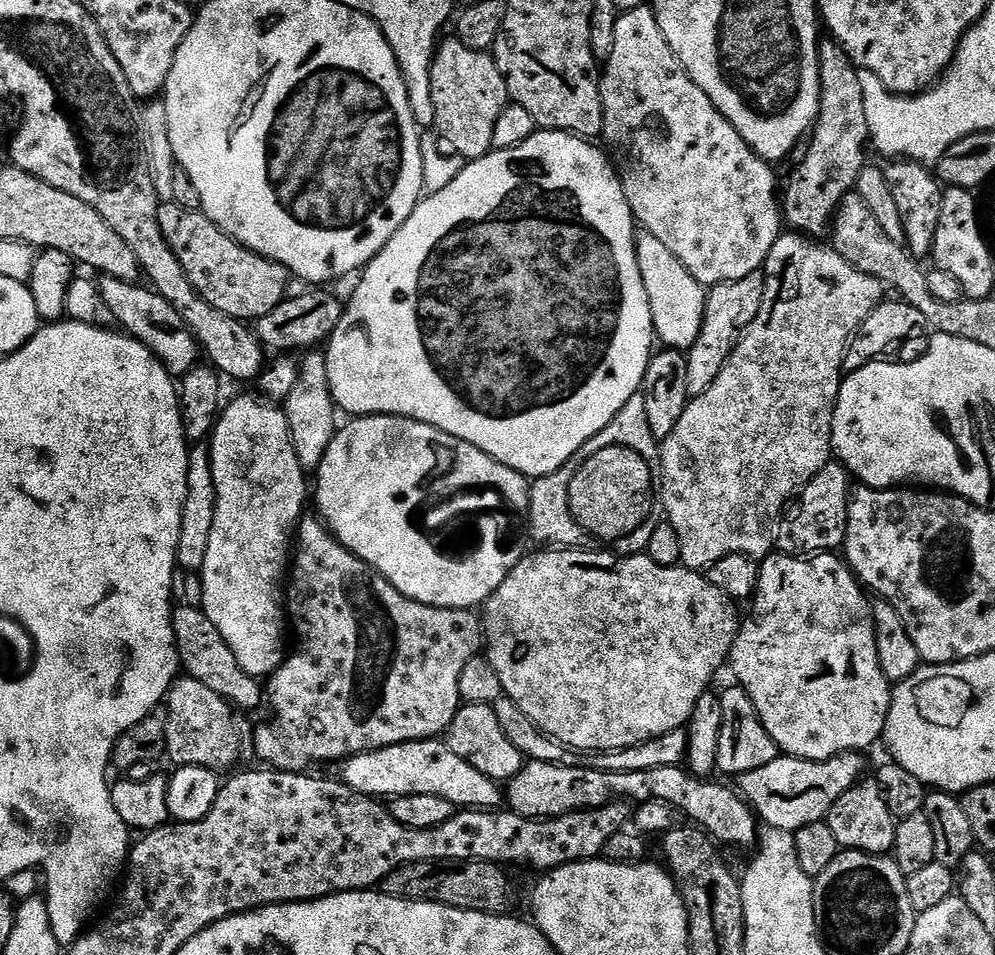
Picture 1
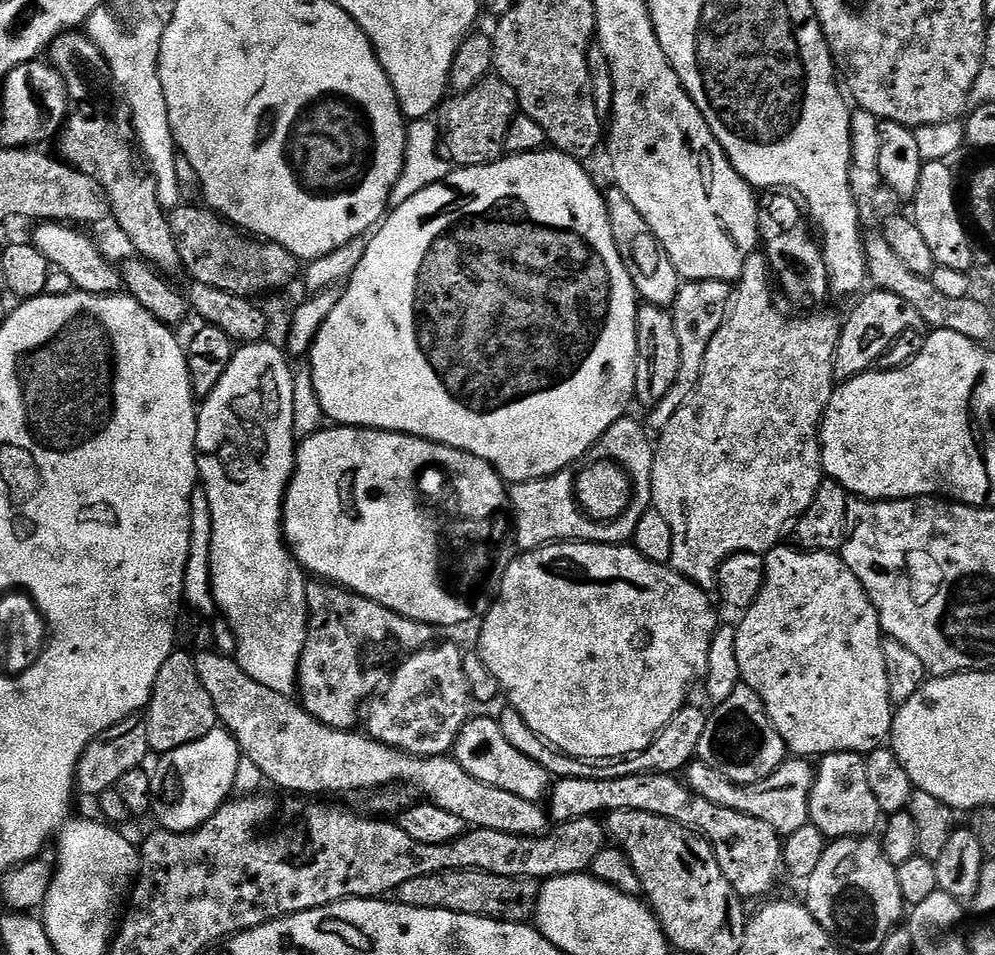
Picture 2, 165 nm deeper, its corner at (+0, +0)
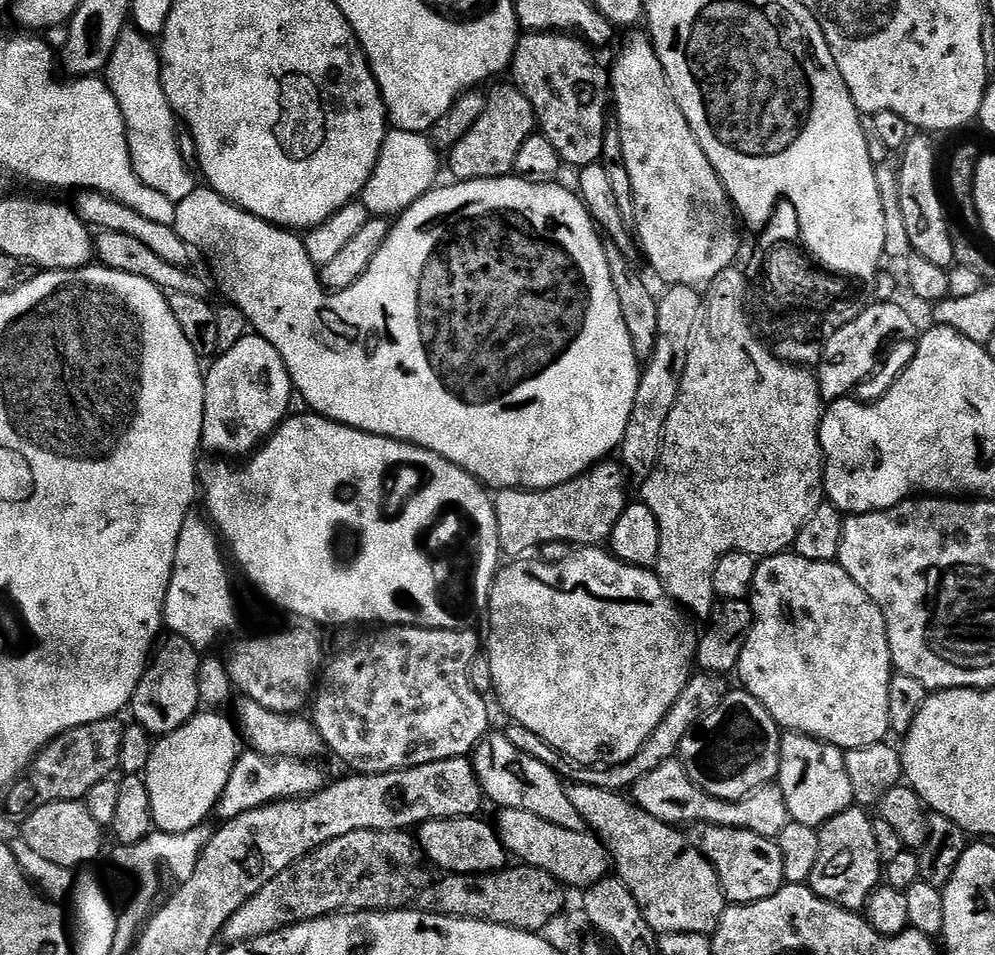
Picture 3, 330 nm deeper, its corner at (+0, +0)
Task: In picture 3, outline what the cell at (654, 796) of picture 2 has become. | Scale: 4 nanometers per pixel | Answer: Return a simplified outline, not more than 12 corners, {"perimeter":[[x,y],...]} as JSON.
{"perimeter":[[694,824],[692,845],[733,905],[785,885],[782,850],[745,828]]}

